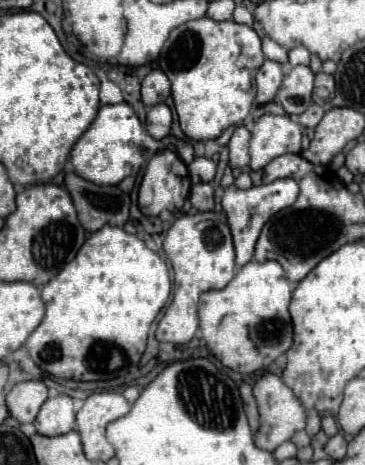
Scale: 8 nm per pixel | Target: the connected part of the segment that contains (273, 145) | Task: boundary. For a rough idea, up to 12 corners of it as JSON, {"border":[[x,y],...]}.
{"border":[[288,115],[252,129],[250,169],[300,153],[302,129]]}

